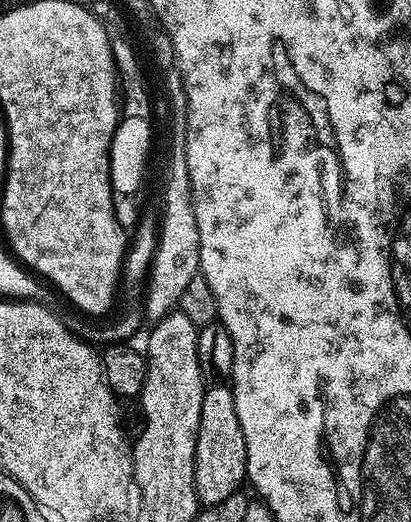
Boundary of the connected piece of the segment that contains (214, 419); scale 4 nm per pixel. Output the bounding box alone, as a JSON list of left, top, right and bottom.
[196,386,247,505]

